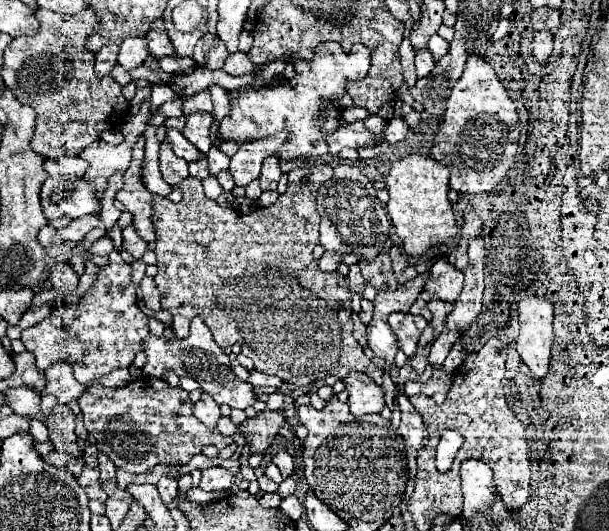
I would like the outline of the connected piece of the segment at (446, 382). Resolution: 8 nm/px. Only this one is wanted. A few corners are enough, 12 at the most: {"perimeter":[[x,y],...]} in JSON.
{"perimeter":[[442,364],[432,366],[430,382],[404,384],[406,396],[428,394],[442,404],[452,386],[452,376]]}

